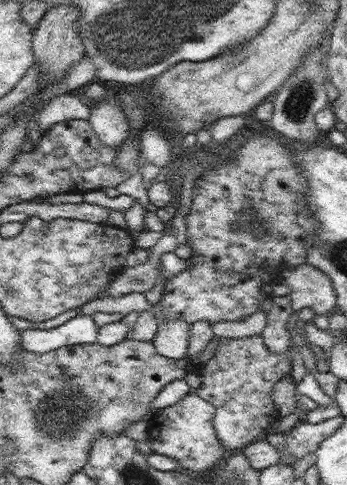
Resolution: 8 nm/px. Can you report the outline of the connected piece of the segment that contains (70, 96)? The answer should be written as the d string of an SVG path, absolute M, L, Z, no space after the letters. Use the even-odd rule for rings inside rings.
M76 92L59 94L38 111L38 128L43 134L49 131L56 123L68 119L89 119L90 108L80 101Z

